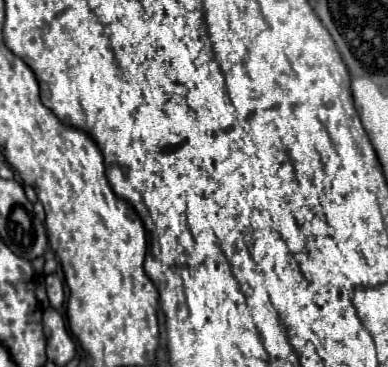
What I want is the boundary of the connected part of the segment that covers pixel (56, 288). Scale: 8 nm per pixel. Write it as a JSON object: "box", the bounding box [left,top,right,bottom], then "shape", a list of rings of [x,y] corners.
{"box":[46,273,64,309],"shape":[[[54,273],[52,275],[46,275],[46,291],[48,291],[48,299],[50,299],[50,305],[54,309],[62,308],[64,303],[64,285]]]}

